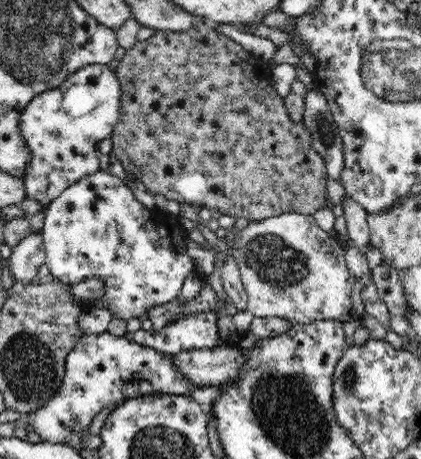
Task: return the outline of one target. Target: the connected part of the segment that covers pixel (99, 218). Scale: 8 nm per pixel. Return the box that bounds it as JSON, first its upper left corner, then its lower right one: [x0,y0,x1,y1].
[42,171,194,320]

